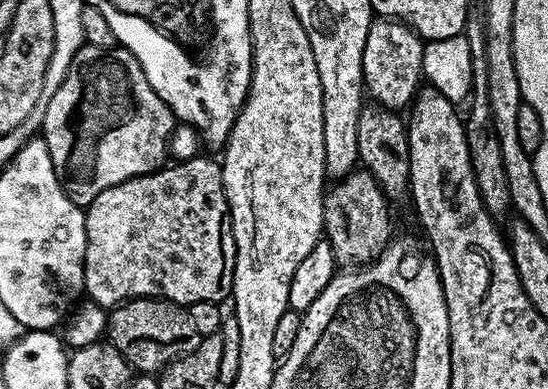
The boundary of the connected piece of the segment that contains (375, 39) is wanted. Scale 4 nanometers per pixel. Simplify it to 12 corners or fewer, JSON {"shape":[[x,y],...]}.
{"shape":[[374,19],[363,46],[366,93],[408,109],[425,44],[409,25]]}

